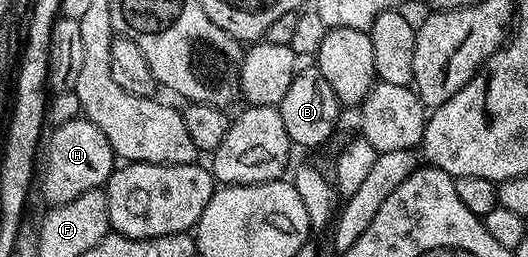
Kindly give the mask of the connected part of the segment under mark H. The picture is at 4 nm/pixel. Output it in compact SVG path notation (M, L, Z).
M83 116L70 117L52 129L53 135L49 143L48 138L44 143L43 161L39 166L39 184L48 205L67 204L67 200L75 200L75 196L83 196L83 192L102 189L115 169L115 155L111 144L107 144L107 136Z

